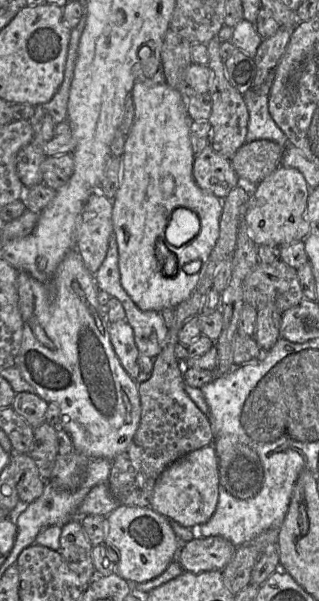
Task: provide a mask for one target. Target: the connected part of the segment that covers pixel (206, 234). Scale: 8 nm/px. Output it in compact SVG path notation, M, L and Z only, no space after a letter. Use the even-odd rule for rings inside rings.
M159 76L152 80L137 80L132 88L131 97L134 104L134 120L126 136L124 151L121 157L120 186L112 199L113 235L118 247L118 269L120 283L125 292L142 311L160 312L164 308L176 308L192 293L199 281L199 273L187 274L183 266L192 261L204 264L219 237L219 224L222 215L222 200L201 190L193 179L192 169L194 153L190 143L191 119L187 114L186 98L176 89L170 87ZM163 176L173 177L175 188L170 197L165 197L160 188ZM176 208L187 208L193 211L200 220L200 231L189 243L173 247L165 242L168 250L176 258L176 273L167 277L162 270L162 263L156 257L155 246L158 240L164 240L164 231L171 213Z

